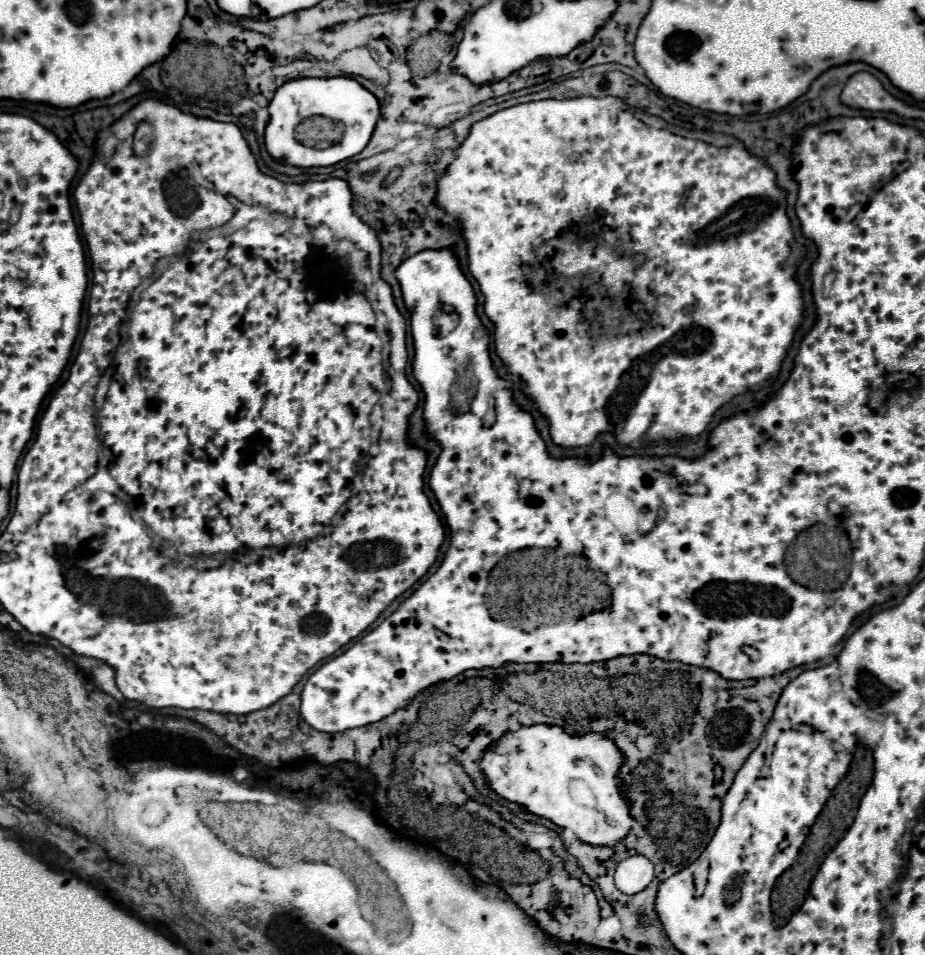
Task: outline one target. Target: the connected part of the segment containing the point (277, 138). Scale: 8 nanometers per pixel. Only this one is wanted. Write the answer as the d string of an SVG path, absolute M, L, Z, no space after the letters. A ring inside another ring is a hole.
M350 76L290 80L276 90L268 110L270 120L264 132L266 150L274 160L296 168L334 166L356 156L366 148L380 116L376 96Z

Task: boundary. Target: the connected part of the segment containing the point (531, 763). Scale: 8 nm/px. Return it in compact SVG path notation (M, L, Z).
M550 724L510 730L492 742L480 758L480 770L490 790L520 804L534 816L548 818L560 828L570 828L580 842L590 846L614 846L636 824L630 816L630 802L620 790L618 772L622 764L624 754L606 732L574 736Z

